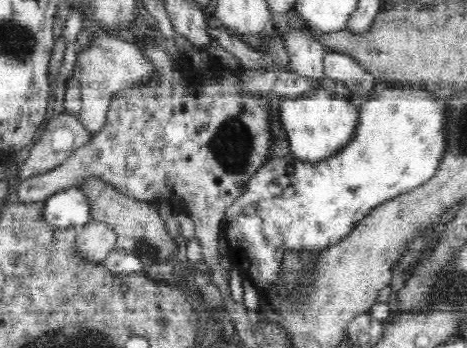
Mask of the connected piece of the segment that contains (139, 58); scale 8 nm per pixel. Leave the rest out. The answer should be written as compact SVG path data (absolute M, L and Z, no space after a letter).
M101 30L91 43L76 53L73 77L81 84L81 111L78 118L85 129L95 135L106 122L112 95L125 88L146 84L156 71L151 62L130 39Z

